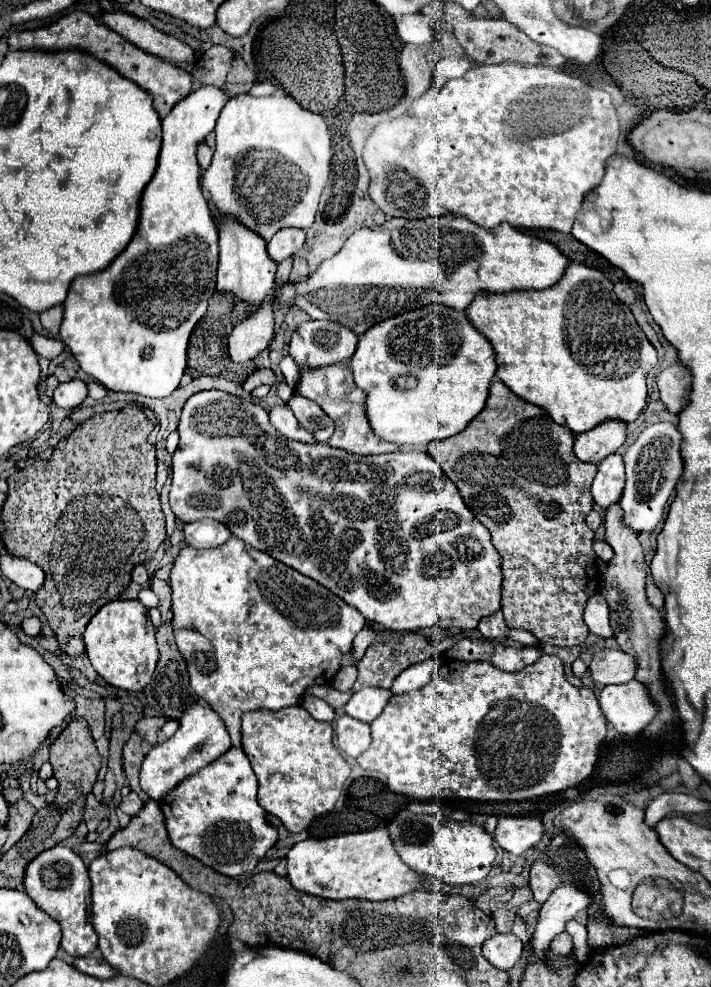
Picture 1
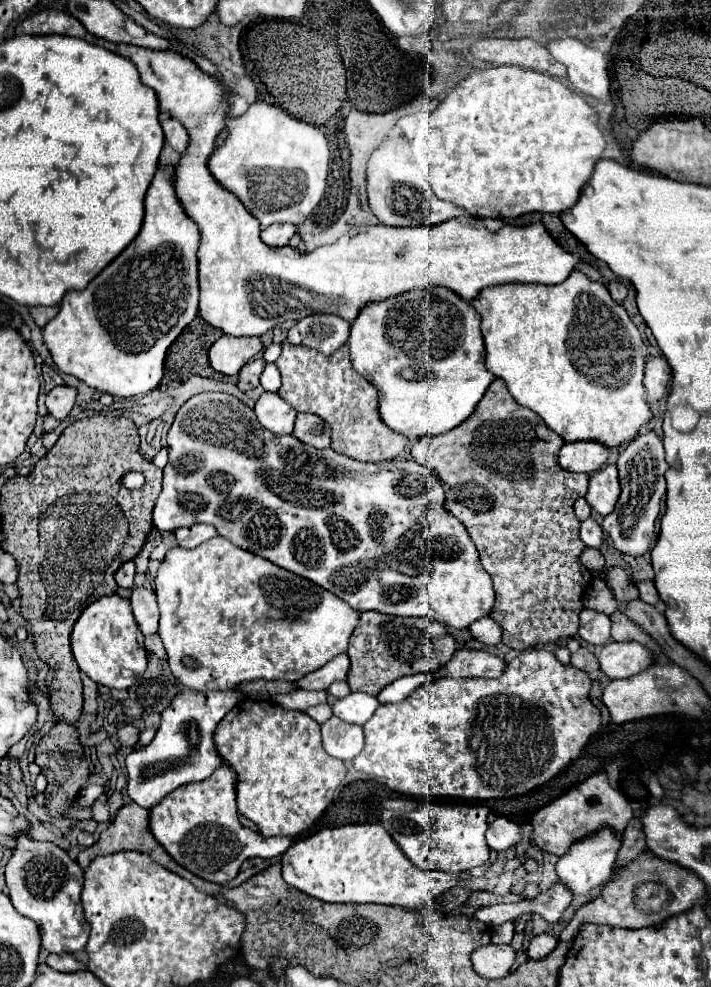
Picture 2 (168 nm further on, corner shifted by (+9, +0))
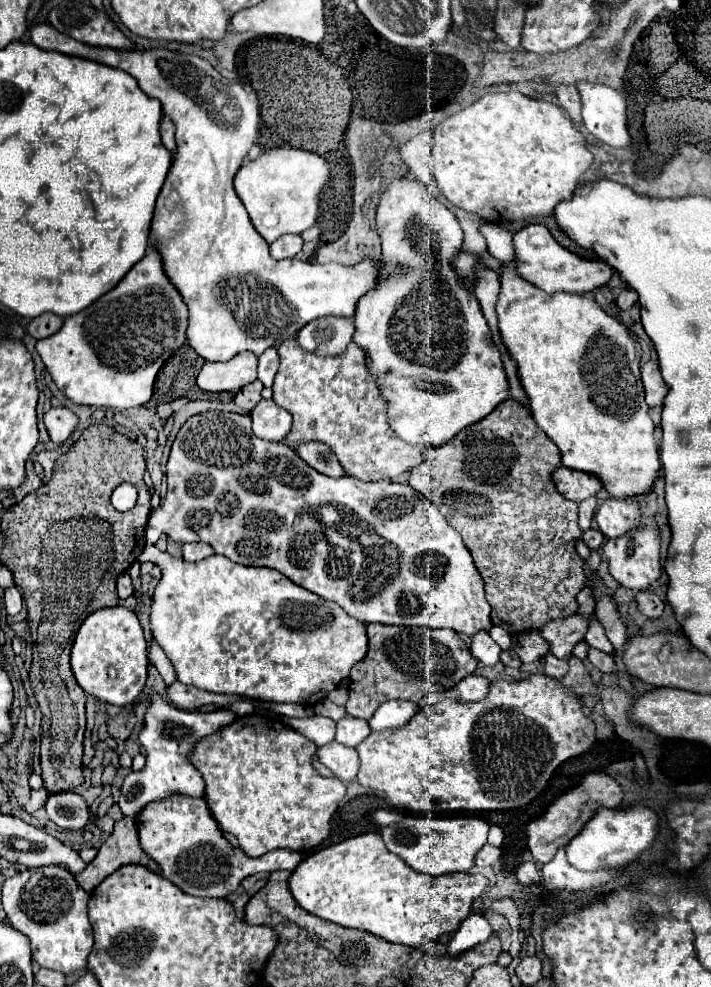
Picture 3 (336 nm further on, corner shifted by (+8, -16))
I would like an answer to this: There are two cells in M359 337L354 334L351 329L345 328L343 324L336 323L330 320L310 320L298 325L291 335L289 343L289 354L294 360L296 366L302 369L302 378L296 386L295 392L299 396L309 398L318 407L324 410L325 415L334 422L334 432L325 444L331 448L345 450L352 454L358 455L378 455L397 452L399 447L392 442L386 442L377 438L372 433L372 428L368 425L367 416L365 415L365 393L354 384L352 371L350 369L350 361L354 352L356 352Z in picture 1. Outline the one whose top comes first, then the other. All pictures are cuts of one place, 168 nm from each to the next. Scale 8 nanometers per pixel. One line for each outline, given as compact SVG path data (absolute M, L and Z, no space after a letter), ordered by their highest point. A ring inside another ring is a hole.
M310 320L298 325L291 335L289 354L300 369L318 369L333 367L344 361L351 361L356 352L359 337L343 324L330 320Z
M349 361L334 364L333 367L302 369L302 378L300 378L295 392L298 392L299 396L312 400L334 422L332 437L325 442L331 448L358 455L387 454L399 450L396 444L381 440L372 433L372 428L368 425L365 415L365 393L354 384Z

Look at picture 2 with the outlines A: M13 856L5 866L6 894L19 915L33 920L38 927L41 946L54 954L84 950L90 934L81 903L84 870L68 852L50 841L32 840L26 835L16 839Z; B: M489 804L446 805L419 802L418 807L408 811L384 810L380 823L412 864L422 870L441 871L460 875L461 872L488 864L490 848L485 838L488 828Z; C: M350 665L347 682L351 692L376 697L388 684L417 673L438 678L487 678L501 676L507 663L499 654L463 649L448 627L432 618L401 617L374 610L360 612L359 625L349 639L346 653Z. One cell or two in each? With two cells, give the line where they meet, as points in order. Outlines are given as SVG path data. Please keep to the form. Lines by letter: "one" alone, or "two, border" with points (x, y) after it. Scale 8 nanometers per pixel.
A: one
B: one
C: two, border (461, 648), (444, 665), (430, 674)

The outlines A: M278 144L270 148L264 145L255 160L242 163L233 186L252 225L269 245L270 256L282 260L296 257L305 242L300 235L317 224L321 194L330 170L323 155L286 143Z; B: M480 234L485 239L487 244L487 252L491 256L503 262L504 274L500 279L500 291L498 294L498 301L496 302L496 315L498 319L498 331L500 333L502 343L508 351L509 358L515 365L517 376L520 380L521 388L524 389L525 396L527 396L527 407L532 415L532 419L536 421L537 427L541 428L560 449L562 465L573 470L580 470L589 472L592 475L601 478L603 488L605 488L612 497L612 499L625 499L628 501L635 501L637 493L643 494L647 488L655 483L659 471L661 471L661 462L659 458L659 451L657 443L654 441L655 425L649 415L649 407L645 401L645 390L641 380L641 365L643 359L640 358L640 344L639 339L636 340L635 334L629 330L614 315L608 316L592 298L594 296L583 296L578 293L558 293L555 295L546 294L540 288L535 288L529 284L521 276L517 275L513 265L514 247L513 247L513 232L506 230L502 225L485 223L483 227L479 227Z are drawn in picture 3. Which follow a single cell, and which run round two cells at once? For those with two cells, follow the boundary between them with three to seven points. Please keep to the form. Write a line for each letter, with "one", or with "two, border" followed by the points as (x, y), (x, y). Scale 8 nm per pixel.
A: two, border (299, 235), (296, 233), (280, 235), (269, 245)
B: one

